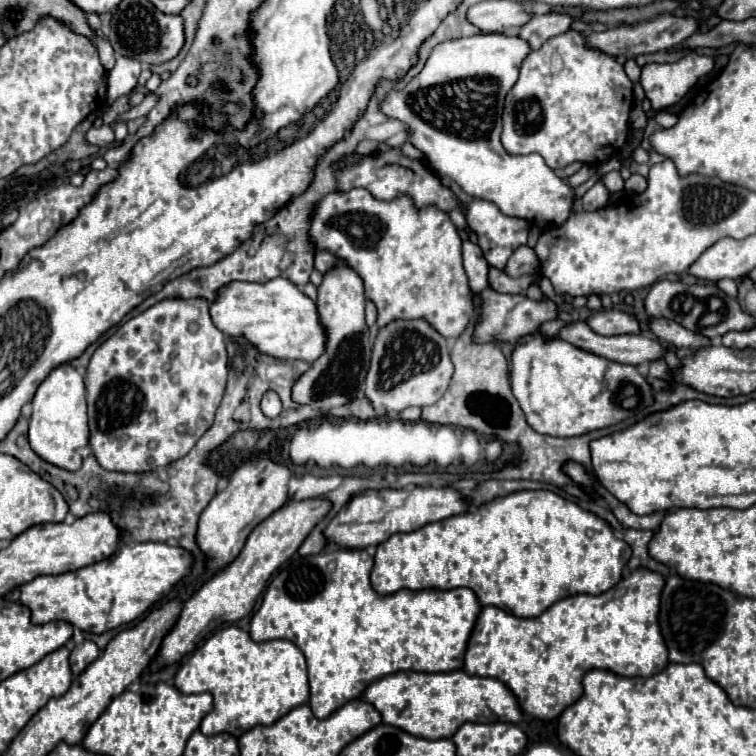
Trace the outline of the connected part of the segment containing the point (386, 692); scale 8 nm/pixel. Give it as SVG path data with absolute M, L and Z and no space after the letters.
M464 670L444 674L422 672L396 672L372 682L362 700L372 704L384 724L396 726L412 736L438 740L452 738L464 722L520 722L522 712L514 694L496 678L470 676Z

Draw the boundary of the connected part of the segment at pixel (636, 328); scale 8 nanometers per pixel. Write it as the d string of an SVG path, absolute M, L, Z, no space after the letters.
M602 310L594 312L588 318L588 326L602 336L616 336L616 334L640 334L640 322L636 316L624 310Z

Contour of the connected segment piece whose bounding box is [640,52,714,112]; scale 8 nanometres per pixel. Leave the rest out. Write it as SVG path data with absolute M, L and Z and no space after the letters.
M692 52L672 64L644 64L640 84L652 104L652 110L660 112L680 102L686 92L698 82L698 78L710 74L712 68L714 60L710 56Z

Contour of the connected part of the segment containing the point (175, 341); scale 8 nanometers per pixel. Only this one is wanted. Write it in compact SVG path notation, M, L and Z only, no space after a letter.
M164 298L160 302L156 302L154 306L150 306L148 310L144 310L142 314L130 318L128 322L124 322L108 340L104 340L92 354L88 370L86 370L86 400L88 400L88 418L90 418L90 448L98 460L98 464L104 470L110 472L150 472L152 468L160 468L166 466L182 456L186 456L190 452L190 448L196 444L196 440L210 430L210 426L214 424L214 414L216 408L220 406L224 388L226 388L226 378L228 378L228 352L226 352L226 342L224 342L224 334L222 330L218 330L210 318L210 302L206 298Z

